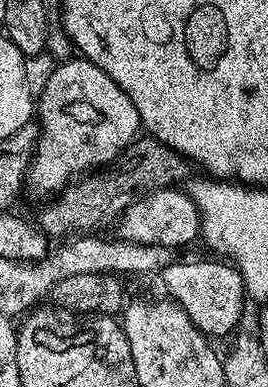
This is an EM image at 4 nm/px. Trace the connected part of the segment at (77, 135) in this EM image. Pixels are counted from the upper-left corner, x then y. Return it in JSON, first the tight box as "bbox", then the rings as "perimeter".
{"bbox":[26,56,141,196],"perimeter":[[[71,56],[58,63],[59,67],[47,78],[43,91],[37,94],[37,125],[39,141],[27,166],[26,189],[35,194],[54,196],[70,186],[80,176],[110,164],[123,153],[123,149],[135,141],[141,130],[139,113],[133,108],[133,100],[97,64],[82,56]]]}

